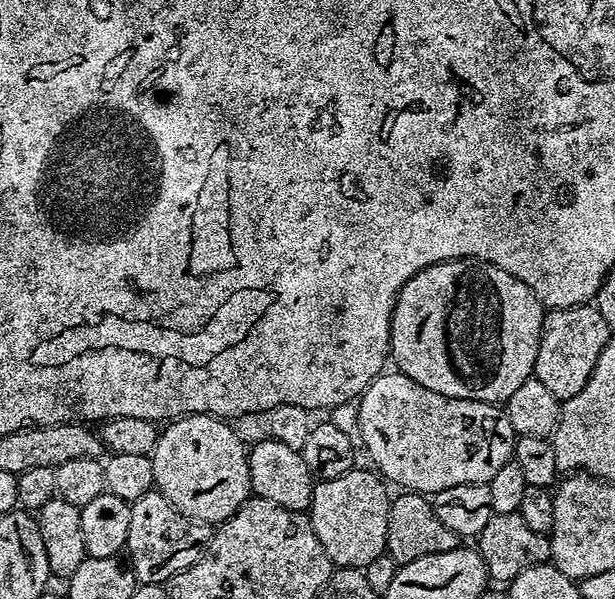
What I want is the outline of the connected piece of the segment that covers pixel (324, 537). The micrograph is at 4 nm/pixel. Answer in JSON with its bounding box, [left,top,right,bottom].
[308,468,392,568]

